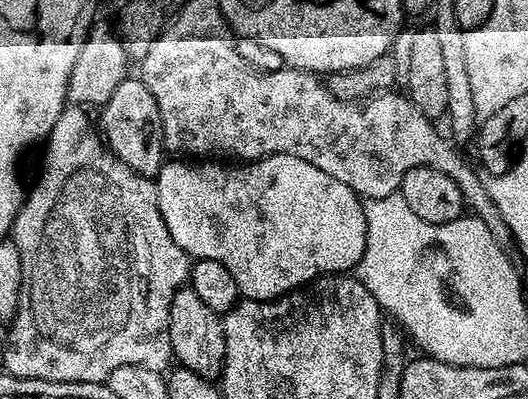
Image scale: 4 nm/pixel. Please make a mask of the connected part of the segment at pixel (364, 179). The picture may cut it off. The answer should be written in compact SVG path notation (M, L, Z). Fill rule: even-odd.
M165 30L163 35L158 36L154 45L150 45L146 57L138 63L139 78L154 101L158 101L164 146L169 152L189 151L192 157L237 155L235 158L240 161L257 160L272 154L293 154L330 173L365 200L397 194L410 169L438 169L456 182L464 195L465 204L471 210L472 207L476 210L473 211L475 218L481 219L486 229L490 229L496 243L504 245L512 239L512 230L506 225L489 184L487 187L476 176L477 168L472 168L455 151L457 148L436 132L437 124L427 119L412 104L407 94L380 93L369 98L363 106L359 103L344 103L334 97L331 86L324 84L323 87L320 84L323 82L313 72L295 69L251 71L247 61L232 48L230 40L219 39L216 35L195 35L192 31L172 30Z

